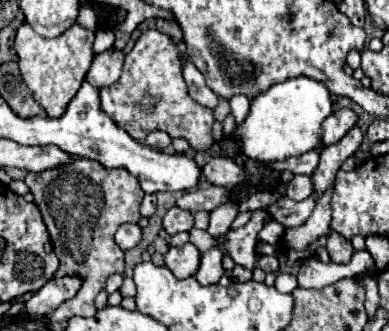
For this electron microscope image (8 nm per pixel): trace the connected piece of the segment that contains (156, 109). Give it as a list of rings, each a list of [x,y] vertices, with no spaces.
[[[157,30],[143,32],[133,50],[125,56],[121,78],[109,88],[101,88],[101,108],[137,142],[143,142],[153,130],[163,130],[171,138],[185,138],[191,148],[203,152],[213,144],[211,126],[215,118],[211,110],[203,108],[189,96],[179,60],[183,54],[183,42],[175,46],[169,36]]]

